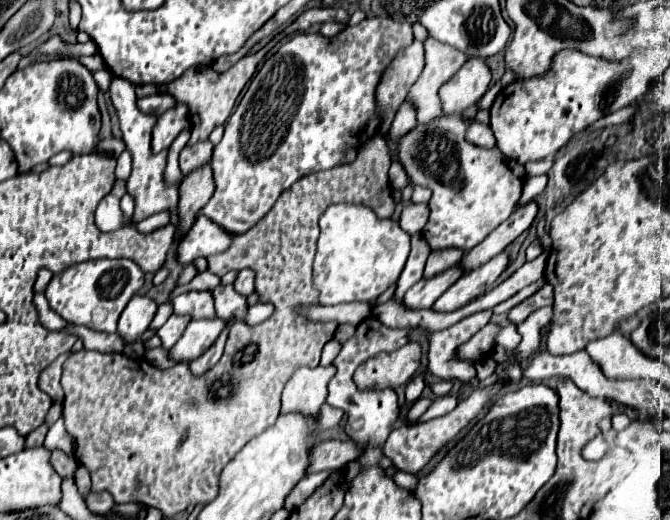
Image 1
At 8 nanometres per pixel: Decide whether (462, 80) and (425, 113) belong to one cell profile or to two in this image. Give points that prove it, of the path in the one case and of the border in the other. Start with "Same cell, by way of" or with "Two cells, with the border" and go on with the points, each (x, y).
Two cells, with the border (443, 114), (441, 100), (438, 96), (439, 89), (446, 82), (448, 82), (448, 80), (450, 80), (450, 78), (466, 63), (466, 60), (469, 57)

